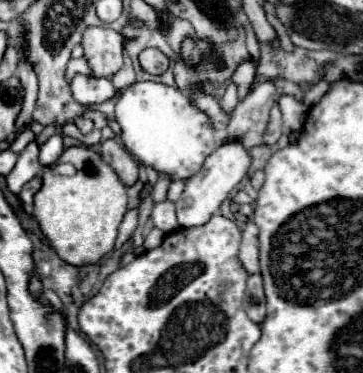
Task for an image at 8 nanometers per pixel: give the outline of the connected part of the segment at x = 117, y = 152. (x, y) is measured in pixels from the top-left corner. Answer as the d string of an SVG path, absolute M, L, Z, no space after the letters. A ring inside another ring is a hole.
M107 139L101 145L101 157L103 161L107 161L107 165L111 165L111 169L117 173L117 177L121 179L123 185L133 185L139 177L139 163L115 141L115 139Z

